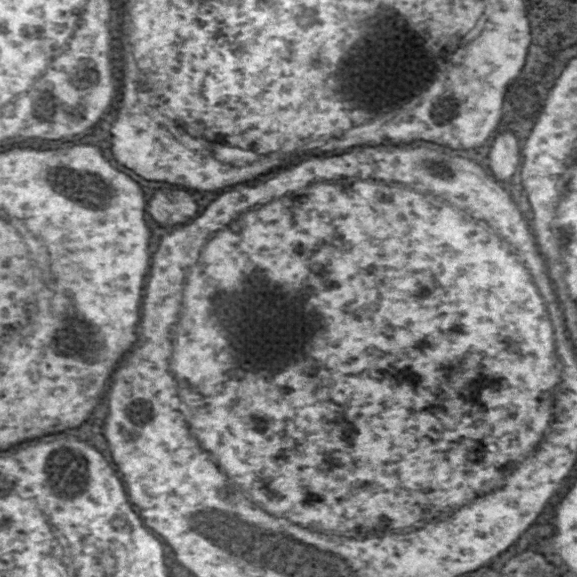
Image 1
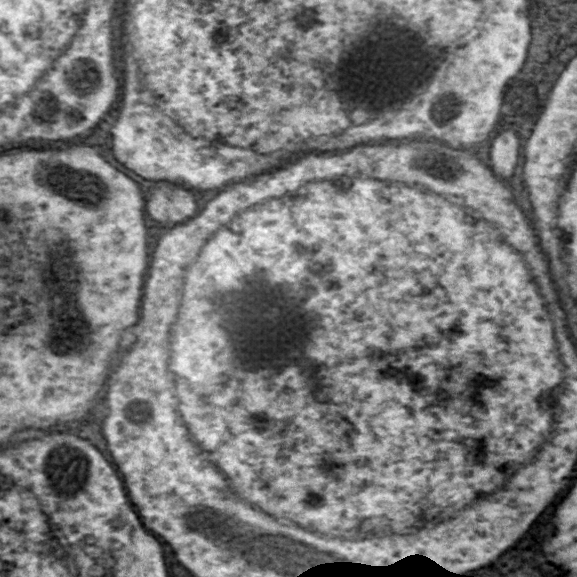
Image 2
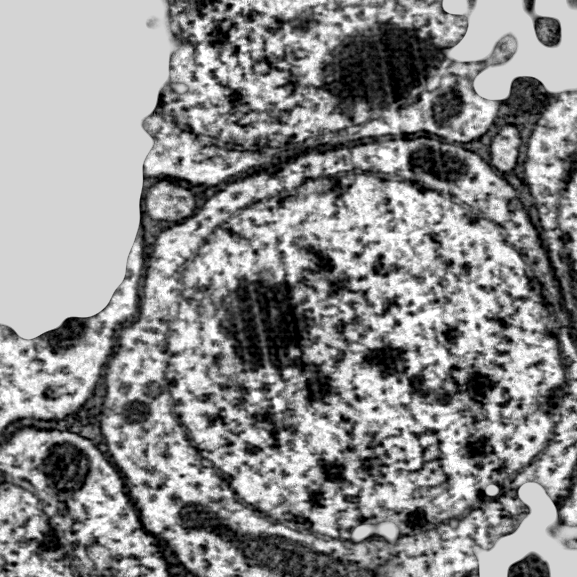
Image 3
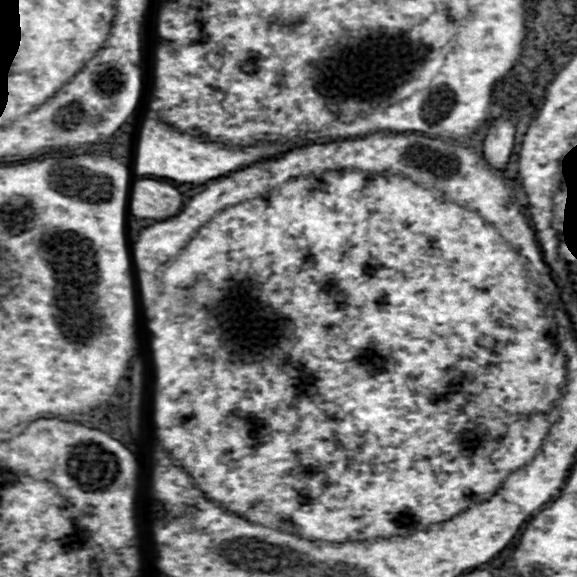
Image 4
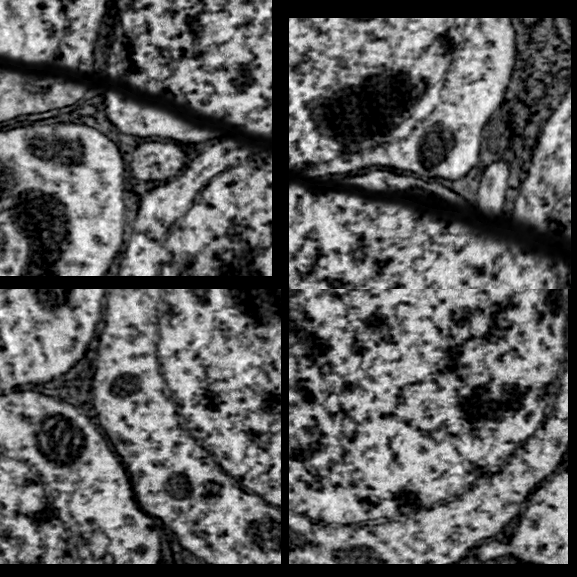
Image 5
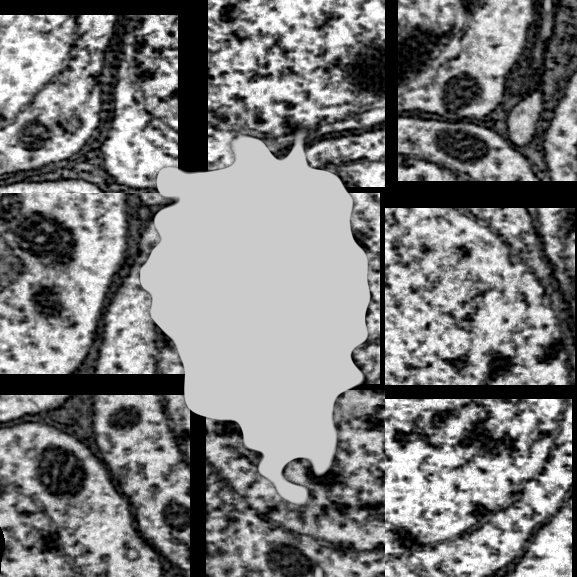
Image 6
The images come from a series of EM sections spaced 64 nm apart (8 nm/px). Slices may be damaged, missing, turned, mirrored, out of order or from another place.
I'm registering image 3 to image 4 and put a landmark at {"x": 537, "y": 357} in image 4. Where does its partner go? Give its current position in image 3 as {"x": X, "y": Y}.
{"x": 540, "y": 357}

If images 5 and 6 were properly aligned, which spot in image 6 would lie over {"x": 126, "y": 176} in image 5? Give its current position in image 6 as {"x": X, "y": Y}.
{"x": 133, "y": 201}

